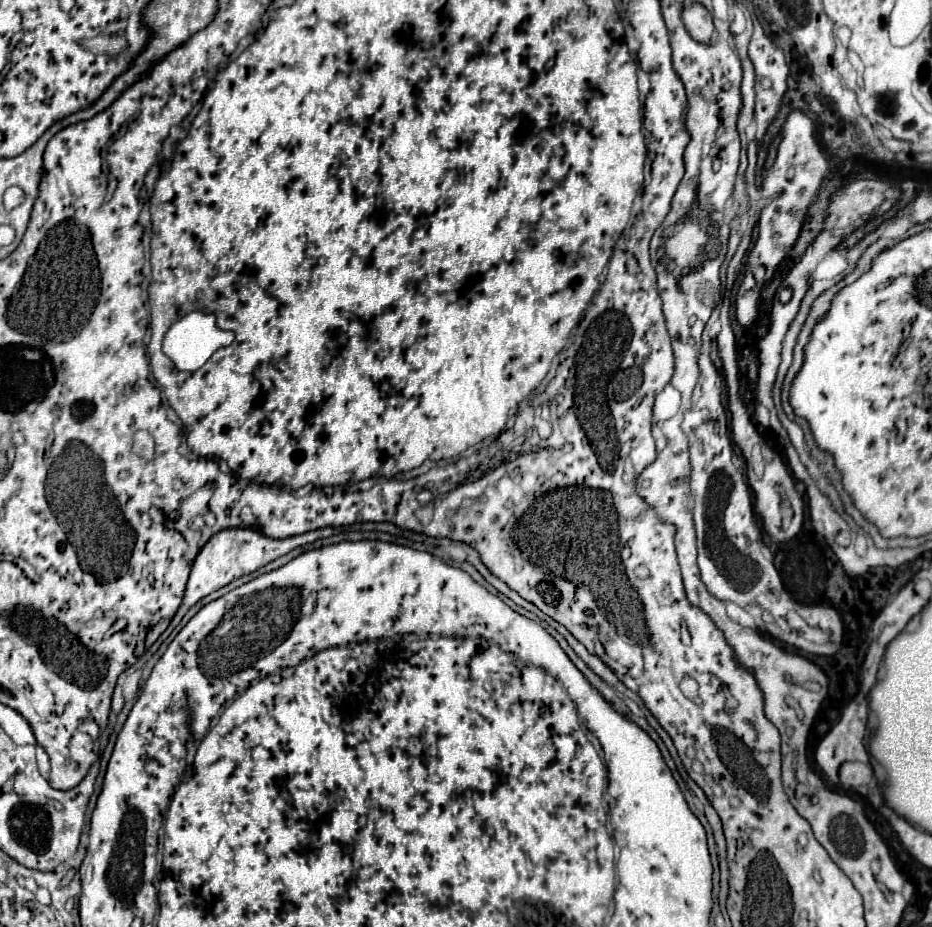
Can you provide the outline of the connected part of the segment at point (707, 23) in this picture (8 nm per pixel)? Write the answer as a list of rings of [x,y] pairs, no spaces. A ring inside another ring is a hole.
[[[701,3],[687,5],[681,11],[681,17],[683,17],[683,25],[685,25],[687,33],[693,39],[697,39],[701,43],[709,43],[711,41],[711,35],[715,33],[713,17],[711,17],[711,13]]]

